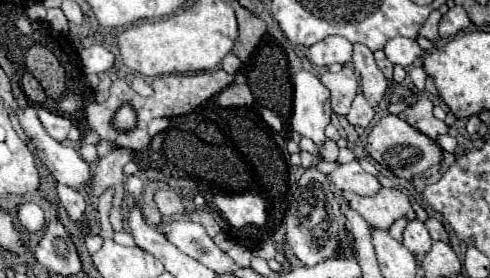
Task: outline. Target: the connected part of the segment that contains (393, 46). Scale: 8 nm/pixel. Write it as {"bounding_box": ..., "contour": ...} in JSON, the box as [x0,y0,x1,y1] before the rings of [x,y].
{"bounding_box":[384,36,422,66],"contour":[[[396,36],[388,40],[384,46],[384,52],[386,52],[386,58],[398,66],[410,66],[422,56],[422,48],[412,38],[404,38],[404,36]]]}

